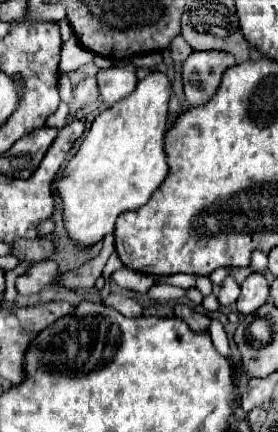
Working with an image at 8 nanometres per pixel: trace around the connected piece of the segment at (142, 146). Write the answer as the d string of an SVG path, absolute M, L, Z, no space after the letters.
M156 71L148 73L134 93L94 119L78 153L62 171L56 191L62 201L64 229L78 249L92 247L110 235L118 215L142 207L166 179L164 133L170 95L168 77Z

